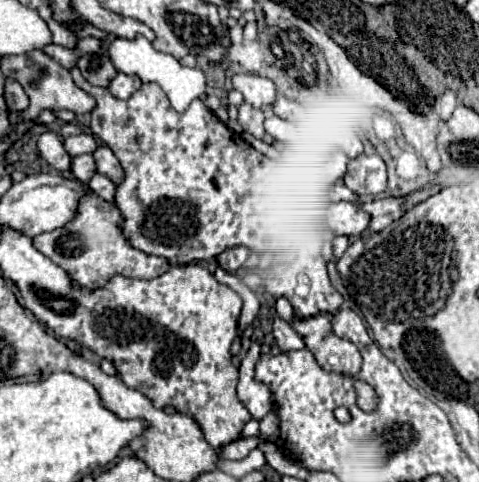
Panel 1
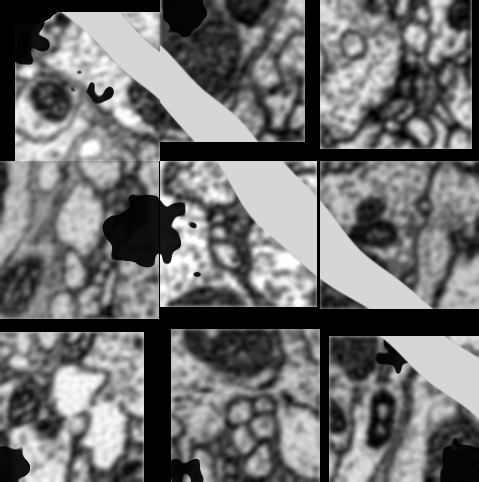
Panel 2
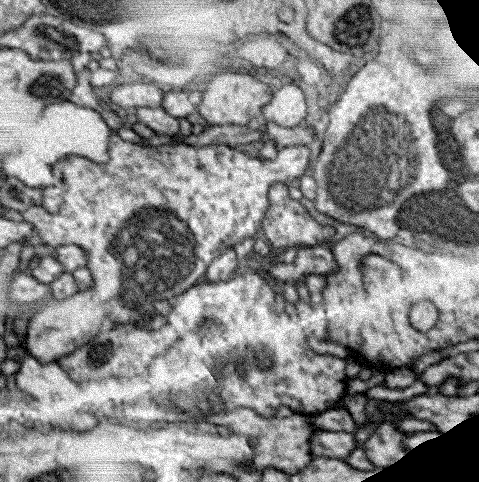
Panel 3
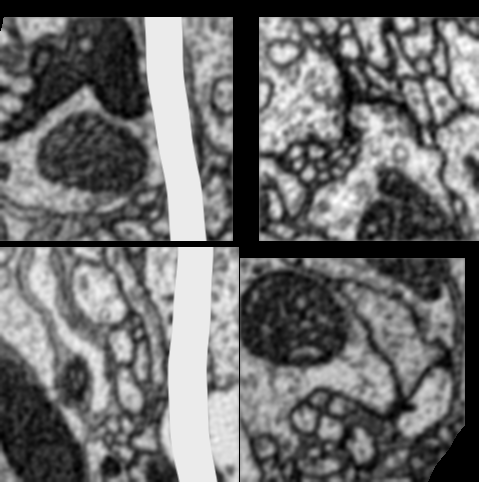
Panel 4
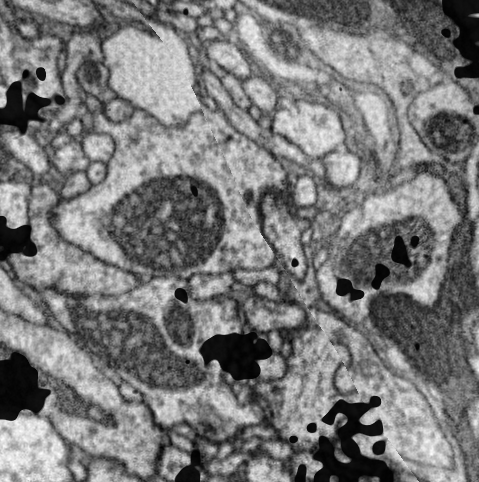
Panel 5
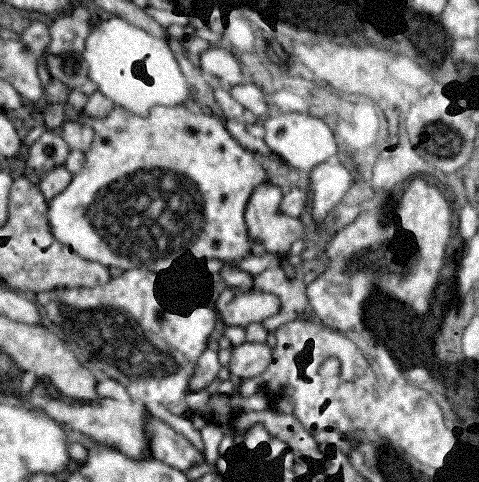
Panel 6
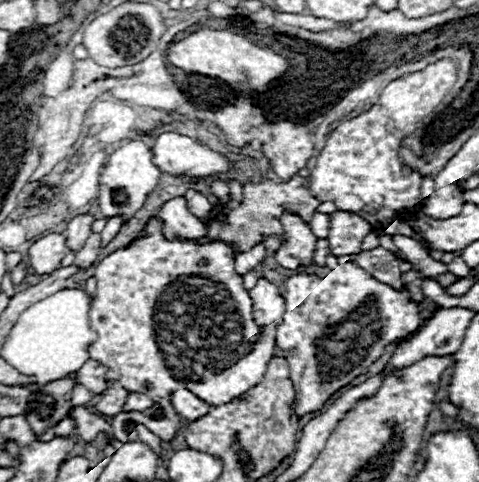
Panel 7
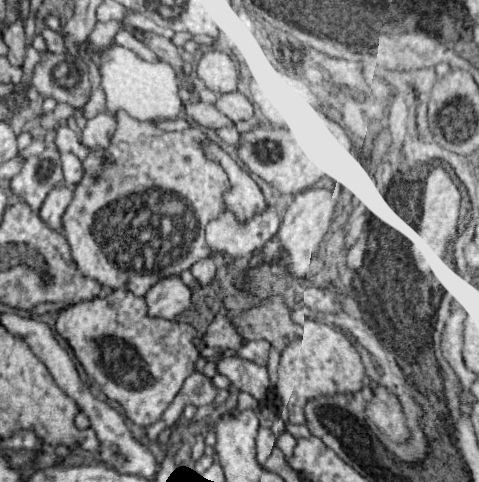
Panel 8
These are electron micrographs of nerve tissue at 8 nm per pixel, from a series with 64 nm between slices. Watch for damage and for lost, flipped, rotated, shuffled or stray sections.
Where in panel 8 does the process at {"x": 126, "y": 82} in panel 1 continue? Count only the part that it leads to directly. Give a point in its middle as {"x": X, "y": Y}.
{"x": 97, "y": 135}

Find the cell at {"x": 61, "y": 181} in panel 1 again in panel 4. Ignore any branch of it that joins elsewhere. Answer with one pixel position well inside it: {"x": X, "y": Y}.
{"x": 268, "y": 334}

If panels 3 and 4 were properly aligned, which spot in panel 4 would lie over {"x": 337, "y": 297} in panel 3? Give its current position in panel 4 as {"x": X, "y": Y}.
{"x": 287, "y": 130}

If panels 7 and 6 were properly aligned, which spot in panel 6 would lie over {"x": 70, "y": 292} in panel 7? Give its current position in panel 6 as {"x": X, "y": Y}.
{"x": 181, "y": 86}

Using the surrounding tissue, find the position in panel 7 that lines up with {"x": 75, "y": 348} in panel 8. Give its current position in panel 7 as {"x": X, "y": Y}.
{"x": 334, "y": 386}

